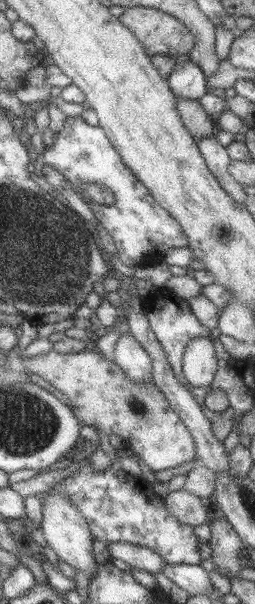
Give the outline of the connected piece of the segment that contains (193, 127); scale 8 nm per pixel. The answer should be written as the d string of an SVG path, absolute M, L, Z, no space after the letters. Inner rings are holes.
M176 97L176 110L181 123L194 140L211 136L211 133L213 133L213 125L210 124L211 116L204 112L197 99Z

